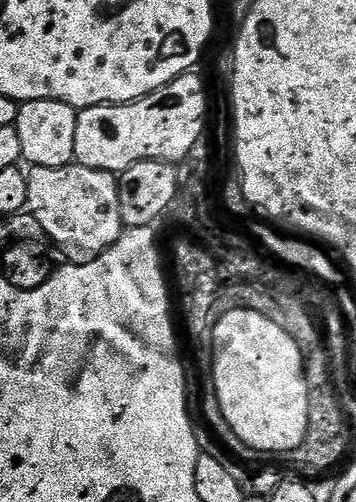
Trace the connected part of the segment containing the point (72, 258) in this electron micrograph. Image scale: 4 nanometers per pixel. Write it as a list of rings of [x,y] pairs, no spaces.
[[[72,164],[61,168],[33,166],[26,171],[26,175],[29,184],[27,210],[33,216],[37,216],[46,241],[48,243],[51,241],[67,257],[64,259],[68,263],[77,266],[89,264],[93,260],[97,260],[97,256],[104,254],[122,236],[125,227],[121,220],[119,180],[112,171]]]

